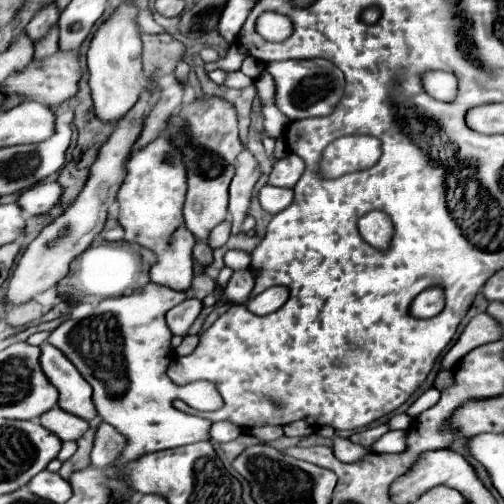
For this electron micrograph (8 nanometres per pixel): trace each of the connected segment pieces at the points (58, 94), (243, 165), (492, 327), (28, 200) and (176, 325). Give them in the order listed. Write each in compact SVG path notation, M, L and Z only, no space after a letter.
M56 52L46 58L44 64L32 60L32 64L6 82L4 94L26 94L32 100L56 106L78 92L80 70L70 68L78 52Z
M244 150L238 158L236 176L232 178L232 184L230 184L228 212L232 216L232 234L242 232L242 224L248 216L248 208L252 200L252 190L258 178L260 178L260 164L248 150Z
M482 312L478 316L474 316L470 320L470 324L464 328L464 332L460 334L458 342L444 354L444 358L440 360L442 368L452 368L456 366L470 350L500 340L502 338L502 326L500 322L496 322L490 314Z
M44 182L44 184L36 184L30 190L24 190L20 194L18 204L28 216L36 216L52 210L60 200L60 196L62 196L62 186L58 182Z
M184 300L176 308L169 310L165 318L172 334L184 338L188 334L190 326L194 324L194 320L198 318L200 310L202 310L202 302L198 302L198 300Z

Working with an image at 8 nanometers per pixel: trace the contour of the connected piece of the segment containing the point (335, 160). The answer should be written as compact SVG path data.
M374 136L336 140L324 150L319 172L325 178L338 178L348 172L366 170L378 162L380 154L380 140Z

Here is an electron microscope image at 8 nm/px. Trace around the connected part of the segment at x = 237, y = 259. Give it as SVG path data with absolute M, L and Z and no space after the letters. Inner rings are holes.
M229 250L224 255L224 263L233 271L244 269L250 265L251 256L243 251Z

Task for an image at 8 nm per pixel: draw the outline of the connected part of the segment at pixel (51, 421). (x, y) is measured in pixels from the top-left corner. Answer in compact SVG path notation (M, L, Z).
M54 406L46 414L42 414L40 424L46 430L50 430L52 434L56 434L62 442L78 440L88 430L88 422L84 422L82 418L76 418L76 416L68 414L68 412L64 412L64 410L60 410L58 406Z

